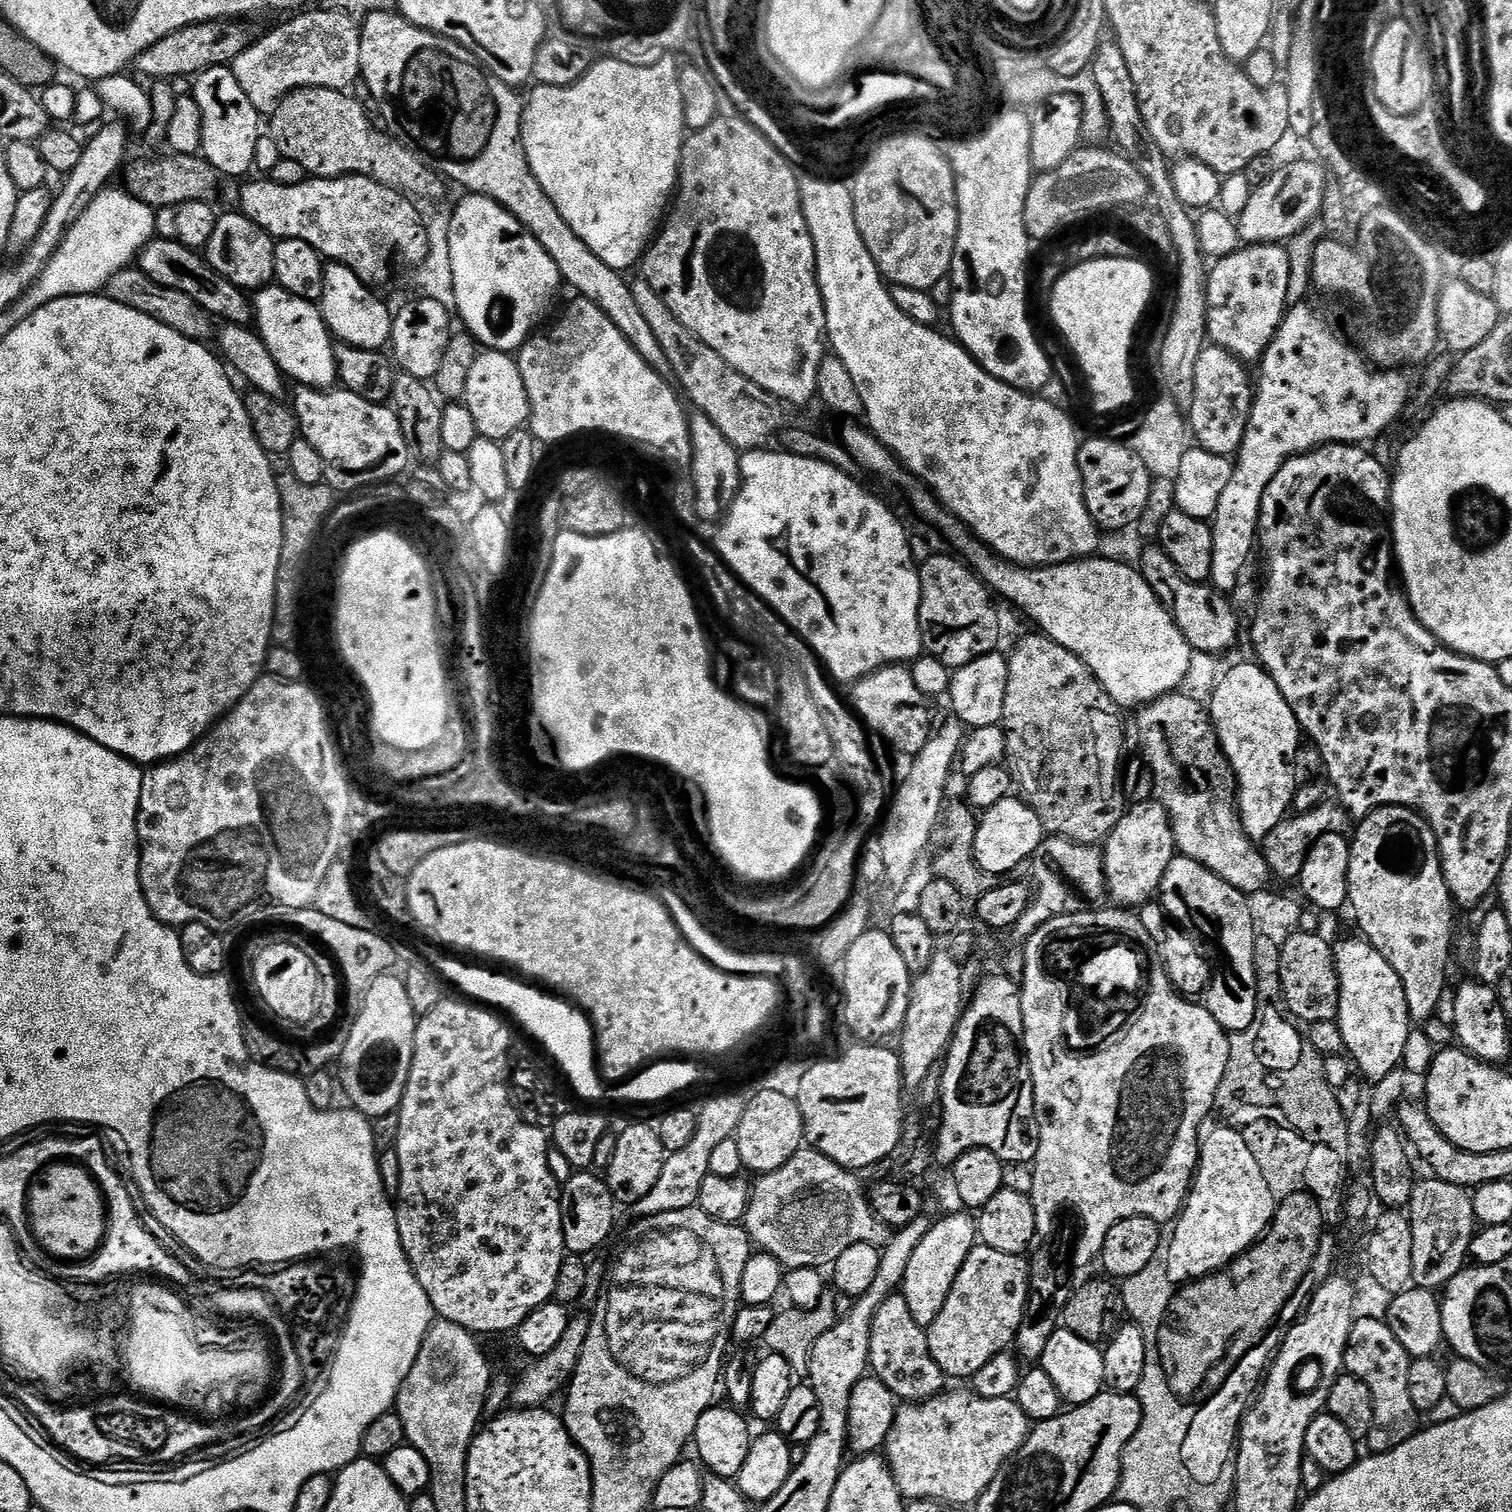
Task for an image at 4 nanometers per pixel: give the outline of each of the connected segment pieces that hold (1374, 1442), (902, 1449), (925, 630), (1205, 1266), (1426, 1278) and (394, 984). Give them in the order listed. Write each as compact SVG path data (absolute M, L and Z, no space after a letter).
M1362 1318L1353 1323L1348 1349L1344 1355L1344 1368L1347 1375L1362 1378L1362 1382L1370 1386L1370 1395L1374 1397L1374 1422L1366 1441L1369 1453L1394 1450L1402 1446L1402 1442L1414 1438L1421 1427L1421 1413L1416 1411L1414 1402L1410 1399L1412 1362L1413 1357L1406 1350L1402 1350L1402 1342L1394 1338L1394 1330L1390 1330L1385 1321Z
M945 1390L940 1395L922 1400L919 1402L904 1402L897 1407L896 1417L894 1418L894 1426L890 1430L888 1440L883 1446L882 1452L887 1459L889 1470L893 1472L893 1477L896 1479L897 1486L901 1490L903 1497L909 1501L913 1500L939 1500L942 1504L958 1504L961 1506L975 1505L980 1499L982 1493L990 1486L990 1482L994 1482L994 1478L1004 1468L1004 1463L1007 1462L1015 1452L1018 1451L1028 1441L1030 1431L1030 1421L1028 1416L1016 1405L1015 1399L1012 1398L982 1398L974 1390L968 1392L951 1392Z
M934 554L925 564L919 565L922 586L920 629L924 652L955 670L1001 646L1000 616L992 605L993 593L963 559L952 556Z
M1216 1132L1212 1140L1204 1141L1208 1148L1200 1148L1188 1199L1174 1222L1172 1264L1168 1264L1172 1268L1172 1280L1188 1280L1188 1276L1200 1276L1200 1272L1210 1275L1226 1267L1230 1257L1236 1256L1248 1240L1261 1233L1264 1220L1272 1216L1272 1198L1267 1196L1260 1168L1248 1156L1240 1136Z
M1435 1178L1427 1179L1416 1183L1406 1209L1413 1230L1412 1279L1415 1287L1440 1290L1464 1271L1469 1259L1468 1247L1478 1231L1478 1221L1471 1195L1465 1189Z
M396 974L374 978L364 995L364 1005L355 1016L338 1061L338 1075L349 1095L348 1104L369 1118L391 1116L404 1097L414 1058L418 1013L408 993L408 984L400 981Z

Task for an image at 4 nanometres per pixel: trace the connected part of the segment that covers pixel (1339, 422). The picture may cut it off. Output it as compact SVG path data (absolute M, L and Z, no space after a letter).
M1308 302L1301 304L1293 304L1285 311L1284 320L1278 326L1278 330L1274 334L1274 338L1270 342L1270 346L1264 352L1264 359L1259 361L1260 380L1255 381L1254 395L1252 397L1252 413L1248 419L1246 426L1246 434L1239 452L1234 457L1232 465L1232 477L1230 483L1226 486L1226 491L1222 494L1222 499L1218 502L1218 510L1214 510L1212 519L1212 533L1214 534L1214 563L1210 565L1210 574L1212 575L1211 583L1215 585L1219 591L1225 594L1232 594L1236 588L1236 583L1240 580L1240 575L1244 572L1244 567L1248 564L1248 559L1255 553L1258 548L1258 533L1260 530L1260 511L1262 510L1262 494L1266 494L1266 486L1270 486L1270 482L1274 478L1274 474L1278 474L1278 470L1286 463L1287 460L1294 456L1300 456L1304 452L1311 452L1313 448L1319 448L1326 444L1355 444L1363 445L1364 440L1372 440L1375 436L1380 436L1398 416L1405 413L1405 408L1409 404L1409 399L1413 395L1414 384L1403 375L1400 370L1374 370L1373 365L1351 343L1347 344L1334 329L1328 325L1328 320L1316 308L1311 308Z

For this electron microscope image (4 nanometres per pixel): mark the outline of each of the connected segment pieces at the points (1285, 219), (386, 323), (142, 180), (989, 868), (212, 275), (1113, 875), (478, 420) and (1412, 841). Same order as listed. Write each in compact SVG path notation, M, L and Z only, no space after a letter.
M1296 160L1282 169L1279 167L1273 171L1270 179L1253 189L1245 209L1236 218L1239 238L1243 245L1286 242L1319 217L1328 174L1319 161L1312 160Z
M325 263L324 289L318 307L333 341L349 344L358 350L375 352L391 345L393 309L388 309L372 292L375 291L362 283L358 274L354 274L354 270L350 270L345 264Z
M167 154L161 160L136 160L123 169L122 187L129 192L138 202L146 202L153 210L168 208L174 210L179 204L194 202L195 200L215 201L215 196L220 192L222 177L216 167L203 155L177 156Z
M1009 798L998 802L998 806L987 809L979 817L974 838L974 854L978 866L993 878L1000 878L1003 872L1012 872L1023 860L1031 861L1046 833L1038 814L1023 799Z
M153 238L142 249L138 257L138 267L158 286L170 286L170 290L182 290L182 294L194 298L202 310L215 318L221 325L242 324L251 325L254 320L254 304L245 289L234 286L218 270L208 265L207 259L197 249L188 248L175 238L160 240Z
M1127 811L1118 826L1114 826L1114 830L1108 835L1102 851L1108 895L1120 906L1149 903L1159 893L1166 866L1170 866L1170 862L1178 854L1172 832L1144 832L1144 824L1140 824L1140 820L1132 820L1132 815Z
M481 351L474 366L470 366L462 403L470 410L476 431L485 440L502 442L510 434L521 431L530 420L530 402L520 368L516 365L516 356L506 352Z
M1395 806L1376 808L1369 816L1363 817L1359 824L1356 837L1353 835L1350 840L1348 904L1360 923L1363 938L1390 962L1400 977L1411 1023L1423 1026L1440 1012L1440 999L1448 984L1448 959L1452 956L1454 901L1442 874L1436 832L1419 812Z

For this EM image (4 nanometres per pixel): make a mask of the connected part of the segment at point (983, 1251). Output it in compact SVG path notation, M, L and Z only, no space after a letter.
M977 1243L966 1262L962 1262L962 1270L958 1270L958 1278L954 1278L954 1286L950 1286L950 1298L946 1298L946 1306L942 1306L938 1318L934 1318L934 1322L926 1330L930 1354L934 1354L934 1362L938 1362L945 1377L976 1376L978 1370L986 1366L986 1362L1007 1353L1013 1347L1028 1301L1029 1267L1029 1261L1024 1256L1002 1254L1002 1250L994 1250L982 1243Z

